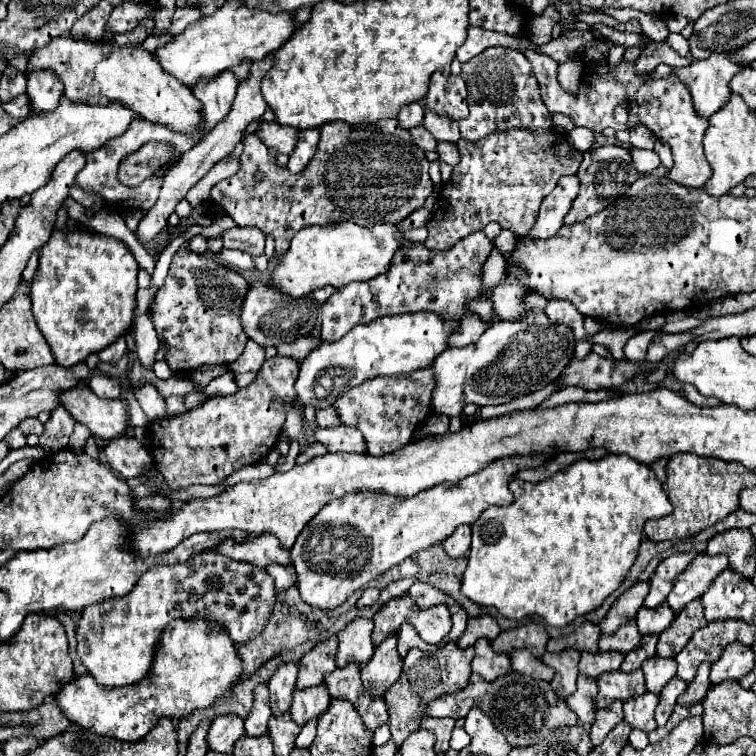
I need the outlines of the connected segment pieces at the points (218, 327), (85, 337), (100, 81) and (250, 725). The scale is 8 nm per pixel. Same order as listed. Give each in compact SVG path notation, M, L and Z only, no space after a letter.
M186 243L174 253L166 281L158 289L154 303L150 305L150 311L148 311L158 335L164 337L170 347L166 361L174 373L192 371L204 363L230 365L242 355L244 345L248 341L246 333L242 331L240 317L238 317L240 315L240 297L244 297L244 289L248 289L248 283L244 281L244 277L230 269L224 269L224 265L220 265L214 257L204 257L204 255L192 253L186 247Z
M54 229L50 241L40 251L40 265L30 285L32 313L36 325L50 345L50 351L60 367L72 367L86 361L88 355L98 353L122 337L134 323L136 311L136 275L138 263L132 251L114 237L90 233L90 231L70 231Z
M56 37L48 41L44 47L34 49L28 55L26 61L26 73L40 71L40 69L52 69L56 77L64 85L64 97L76 99L76 101L88 101L90 105L108 105L112 101L132 109L134 113L140 113L144 119L154 121L154 123L164 123L170 125L176 131L182 133L198 133L200 127L200 101L192 95L192 91L182 85L176 77L168 75L160 61L156 59L154 53L146 51L144 45L126 45L120 47L114 41L102 41L102 43L92 43L92 41L82 41L82 39L72 39L72 37Z
M258 685L254 693L254 707L252 713L244 719L246 727L246 737L260 737L268 733L268 719L272 717L270 713L270 703L268 703L268 687Z

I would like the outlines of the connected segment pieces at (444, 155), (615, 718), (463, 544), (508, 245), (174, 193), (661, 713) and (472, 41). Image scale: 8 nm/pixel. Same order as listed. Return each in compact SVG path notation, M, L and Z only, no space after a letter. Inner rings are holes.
M438 143L436 151L440 155L440 161L444 161L448 165L456 165L460 161L460 153L458 153L454 143Z
M614 701L608 709L600 709L596 713L596 721L590 729L590 739L594 745L600 745L610 729L614 729L622 721L622 701Z
M460 525L460 529L456 529L456 533L448 537L448 541L442 541L442 547L448 557L454 557L454 559L466 557L470 549L470 525Z
M502 229L500 231L500 235L494 239L494 245L504 253L504 255L508 255L508 251L512 251L514 249L514 241L518 239L518 235L516 233L512 233L510 229Z
M268 55L264 61L256 61L256 63L250 67L250 77L238 85L238 95L236 95L236 99L234 99L234 105L232 105L228 117L226 117L220 125L216 125L198 145L194 145L190 151L186 151L186 153L180 157L180 161L176 161L176 163L168 169L168 173L164 175L164 183L162 183L160 197L158 197L156 205L144 215L144 219L140 221L140 225L138 225L138 229L136 229L136 237L138 237L142 243L154 239L154 237L166 227L168 215L174 213L174 207L178 205L178 201L182 201L182 199L186 197L188 189L194 187L218 161L222 161L224 157L228 157L228 155L234 151L234 147L236 147L236 143L242 139L242 133L244 133L244 129L248 127L248 123L252 123L254 119L262 117L262 113L266 111L266 101L264 101L264 97L262 97L262 93L260 93L260 81L262 81L264 73L266 73L270 67L272 67L272 57L270 57L270 55Z
M678 677L670 679L670 683L662 689L662 693L660 693L660 703L658 703L656 711L654 711L654 719L656 719L658 727L662 727L662 725L668 721L670 713L674 711L676 699L678 699L684 691L686 691L686 681L678 679Z
M470 27L464 45L456 51L456 59L460 63L464 63L464 61L476 57L478 53L482 53L484 49L496 47L496 45L502 45L502 47L510 47L512 49L512 47L520 47L520 41L516 37L502 35L502 33L496 33L496 31L486 31L486 29Z

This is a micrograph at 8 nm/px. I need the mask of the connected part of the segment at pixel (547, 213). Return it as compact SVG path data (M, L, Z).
M564 175L558 179L556 189L544 197L540 205L538 219L534 227L530 229L528 237L532 239L548 239L556 235L556 231L562 227L562 219L568 213L574 197L578 191L578 177L576 175Z

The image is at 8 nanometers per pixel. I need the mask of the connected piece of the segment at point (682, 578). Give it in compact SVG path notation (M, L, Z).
M708 553L696 555L692 563L676 577L674 589L670 591L666 603L674 613L678 613L692 599L702 597L710 587L710 581L724 569L728 569L728 557Z

